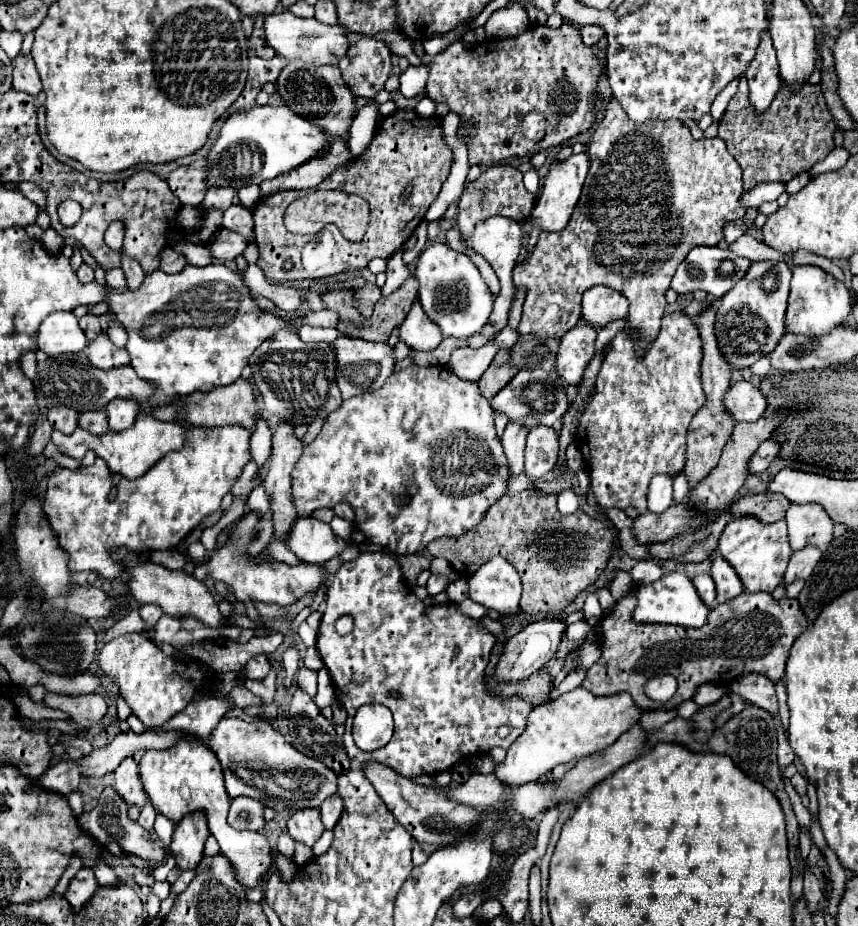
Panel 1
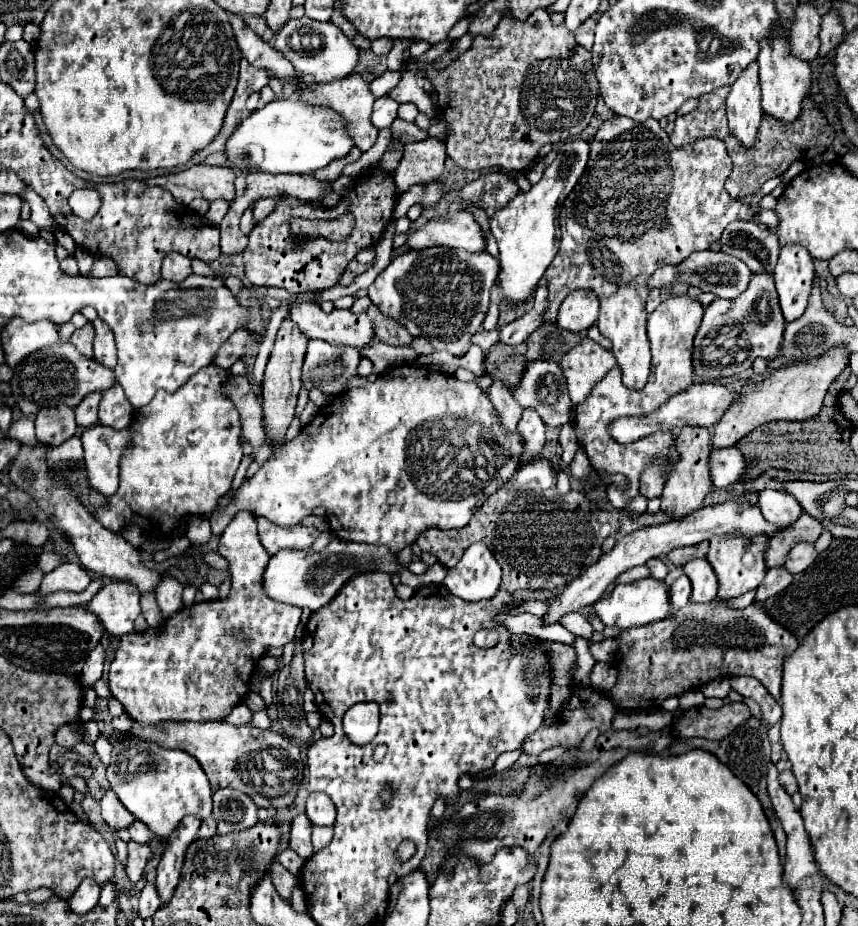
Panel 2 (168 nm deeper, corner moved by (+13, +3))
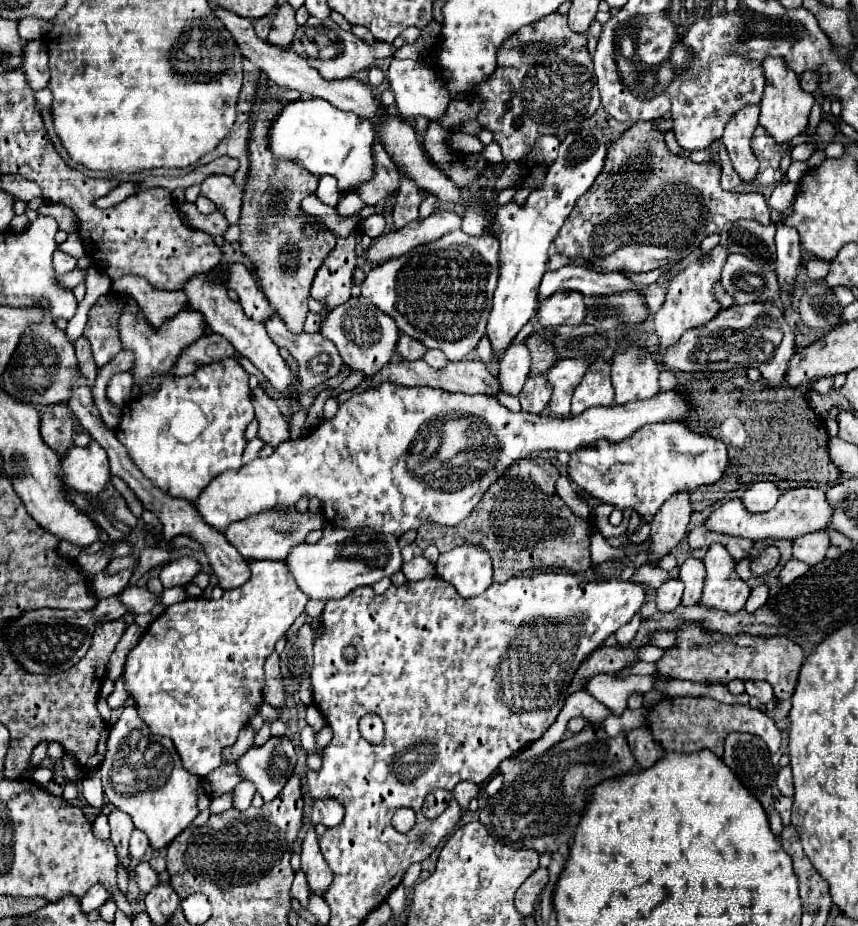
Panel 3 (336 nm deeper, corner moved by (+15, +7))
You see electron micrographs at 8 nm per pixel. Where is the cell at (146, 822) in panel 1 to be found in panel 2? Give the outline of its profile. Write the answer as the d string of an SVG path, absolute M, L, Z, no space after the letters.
M135 820L135 824L131 824L129 834L131 834L131 838L137 840L137 842L149 842L149 840L151 840L151 830L149 830L141 820Z

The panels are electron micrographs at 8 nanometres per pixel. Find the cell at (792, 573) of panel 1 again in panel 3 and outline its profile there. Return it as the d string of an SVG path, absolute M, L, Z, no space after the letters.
M827 530L805 534L793 540L793 558L813 566L825 558L829 546L831 546L831 538Z

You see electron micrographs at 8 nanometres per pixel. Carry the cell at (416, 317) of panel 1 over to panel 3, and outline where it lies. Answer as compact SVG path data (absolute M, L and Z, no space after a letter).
M427 350L425 358L423 358L431 368L445 368L449 364L447 356L441 350Z

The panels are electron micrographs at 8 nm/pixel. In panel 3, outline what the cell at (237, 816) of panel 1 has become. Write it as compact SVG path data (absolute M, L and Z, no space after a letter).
M243 780L243 782L233 790L233 794L235 794L233 806L239 808L239 810L245 810L245 808L251 806L251 800L253 800L253 794L255 794L255 786L253 786L253 782Z

